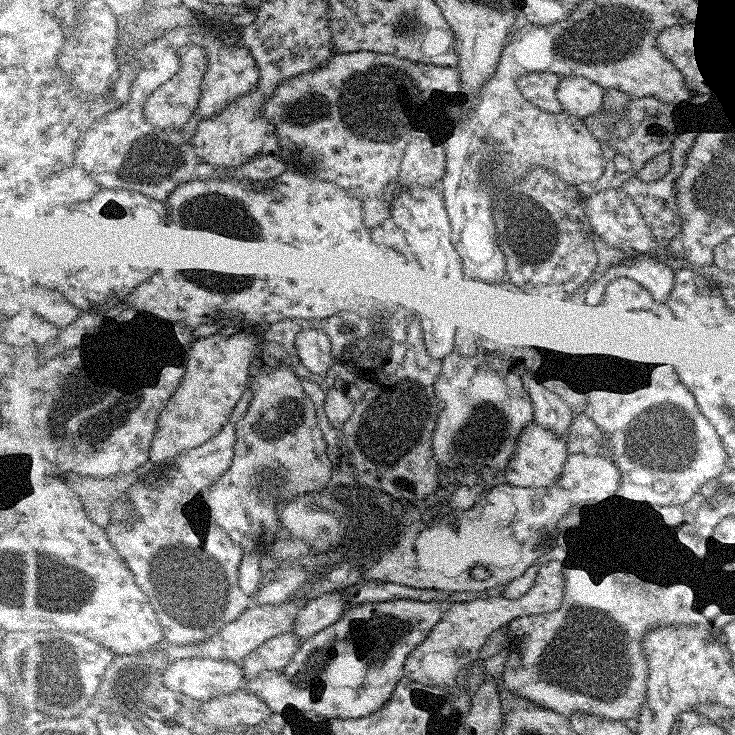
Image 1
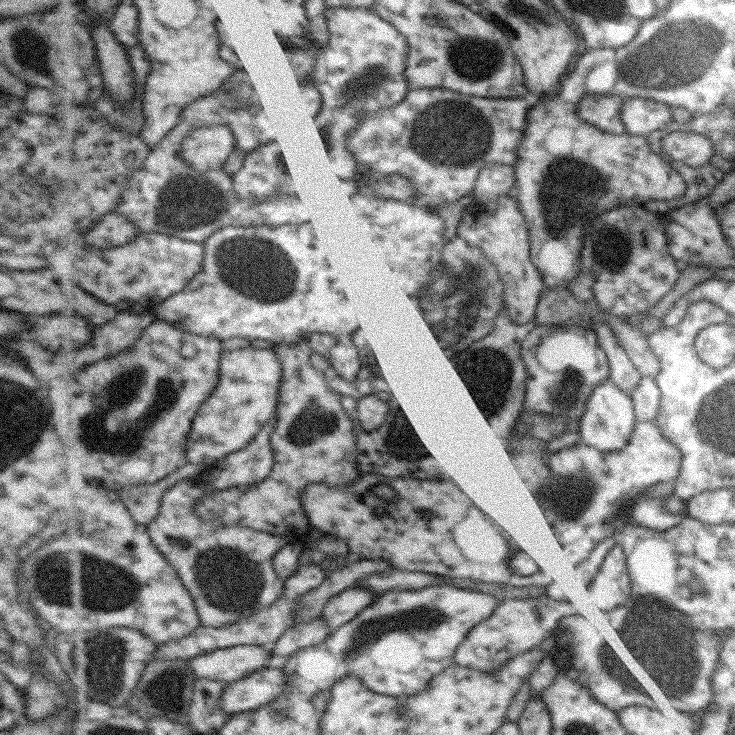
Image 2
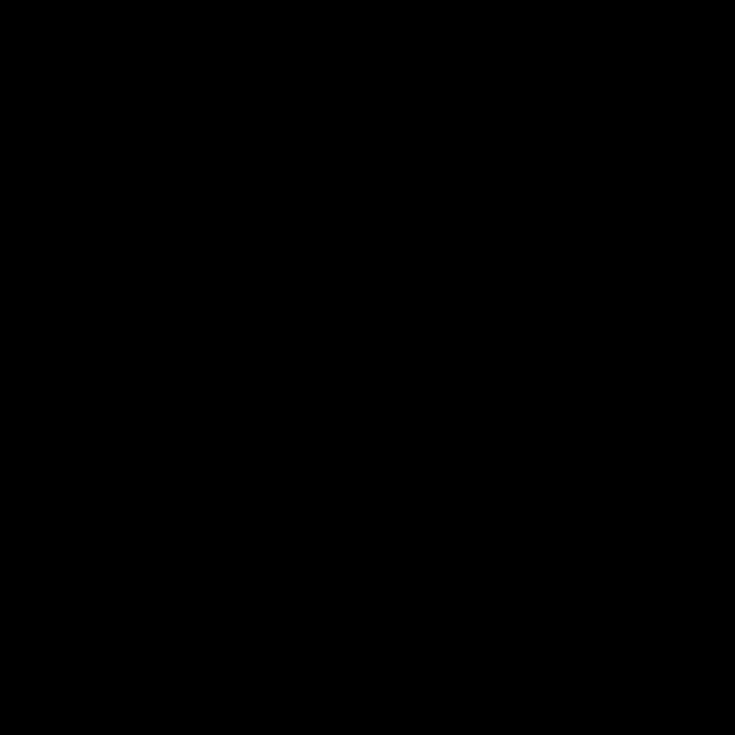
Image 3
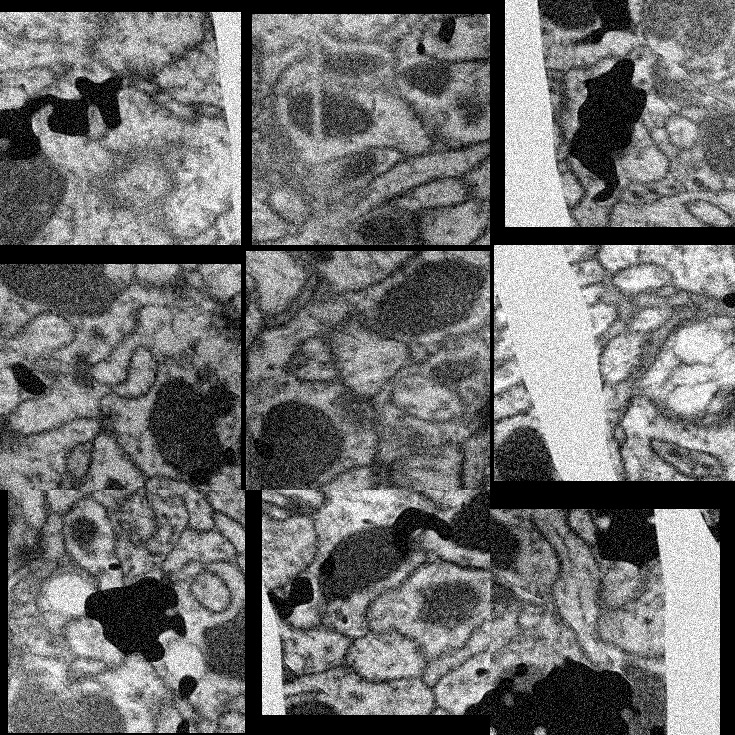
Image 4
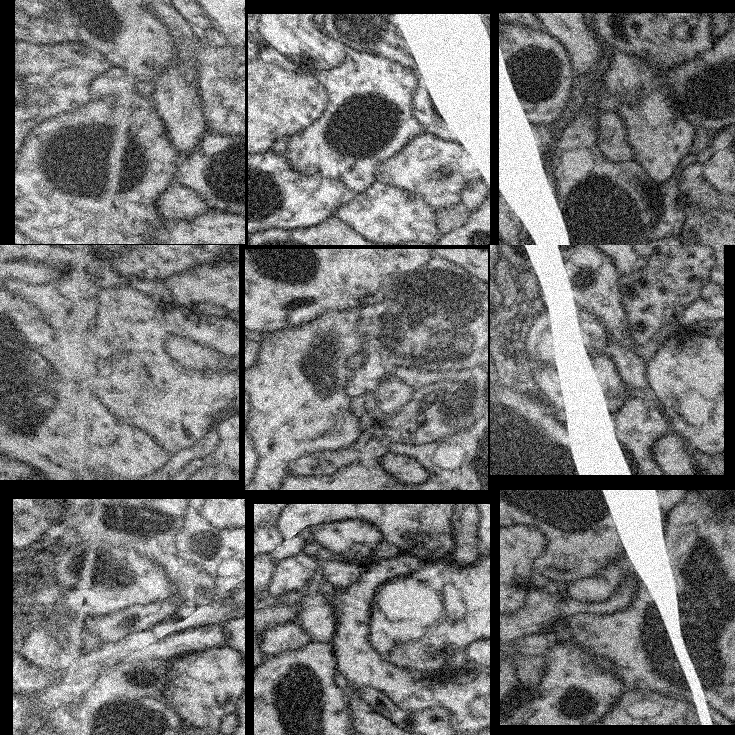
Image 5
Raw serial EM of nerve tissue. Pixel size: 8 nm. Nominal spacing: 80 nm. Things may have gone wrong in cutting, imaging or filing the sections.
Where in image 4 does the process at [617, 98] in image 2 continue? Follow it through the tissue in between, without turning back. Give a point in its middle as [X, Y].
[312, 361]

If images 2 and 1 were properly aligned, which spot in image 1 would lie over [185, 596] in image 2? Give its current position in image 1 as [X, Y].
[141, 600]

